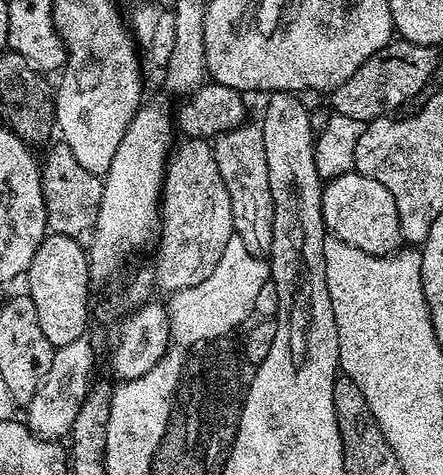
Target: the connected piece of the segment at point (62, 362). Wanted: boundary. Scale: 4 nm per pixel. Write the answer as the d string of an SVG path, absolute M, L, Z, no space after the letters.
M87 336L66 343L66 347L56 349L52 355L50 371L42 379L34 399L26 406L26 424L41 439L60 439L60 436L71 434L72 424L80 410L80 404L86 399L88 390L93 384L92 364L96 357L92 354L92 345Z

